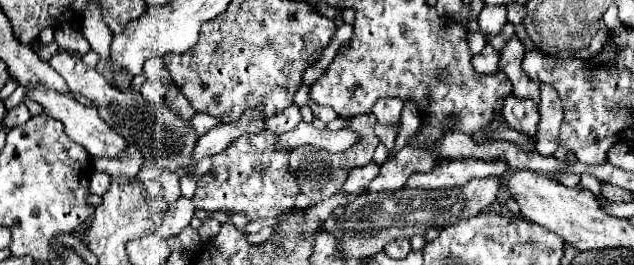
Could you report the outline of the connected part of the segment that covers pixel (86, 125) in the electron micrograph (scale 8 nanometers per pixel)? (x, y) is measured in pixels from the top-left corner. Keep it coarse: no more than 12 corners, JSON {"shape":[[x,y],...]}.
{"shape":[[26,86],[50,118],[90,156],[120,156],[126,140],[96,108],[62,92]]}

